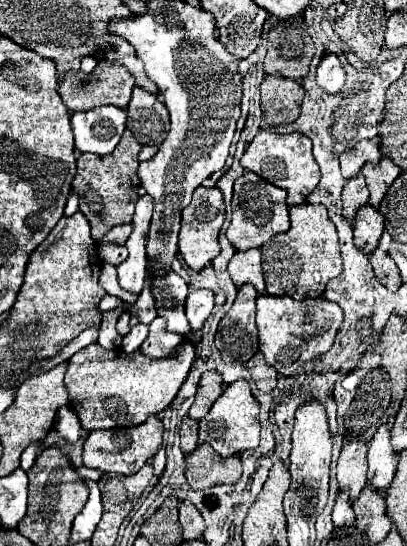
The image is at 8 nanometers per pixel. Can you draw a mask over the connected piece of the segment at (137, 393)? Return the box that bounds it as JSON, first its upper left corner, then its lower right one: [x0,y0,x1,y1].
[65,342,195,430]

